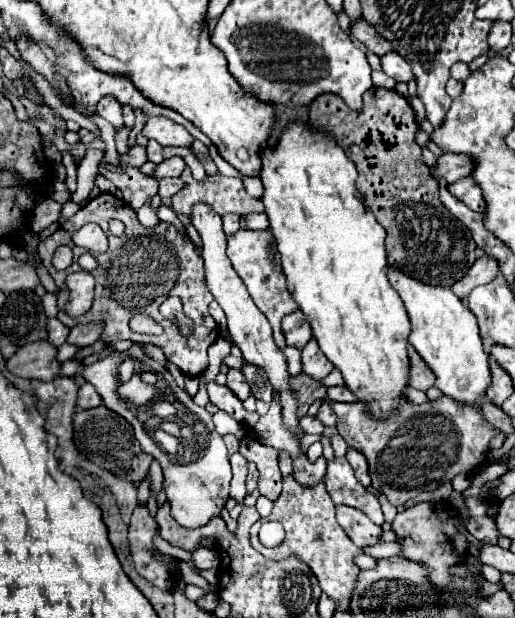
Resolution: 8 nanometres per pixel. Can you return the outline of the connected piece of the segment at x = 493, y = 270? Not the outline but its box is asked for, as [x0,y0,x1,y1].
[452,255,498,299]

